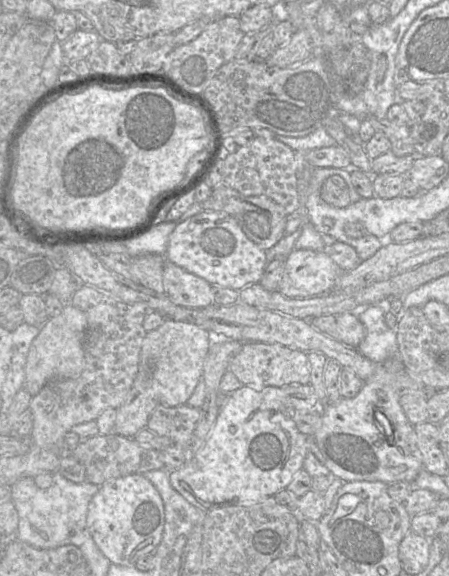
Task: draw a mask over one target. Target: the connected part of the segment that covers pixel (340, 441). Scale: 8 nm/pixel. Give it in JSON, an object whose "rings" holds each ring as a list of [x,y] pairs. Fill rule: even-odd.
{"rings":[[[364,381],[361,390],[355,397],[348,399],[341,398],[336,403],[329,403],[321,411],[321,426],[312,436],[312,449],[310,452],[312,452],[315,457],[329,469],[333,477],[340,478],[344,482],[380,481],[386,484],[391,484],[398,481],[404,481],[412,483],[419,474],[419,472],[423,469],[422,455],[417,447],[417,437],[414,431],[414,425],[409,422],[400,406],[400,395],[401,393],[399,393],[390,385],[378,382]]]}

